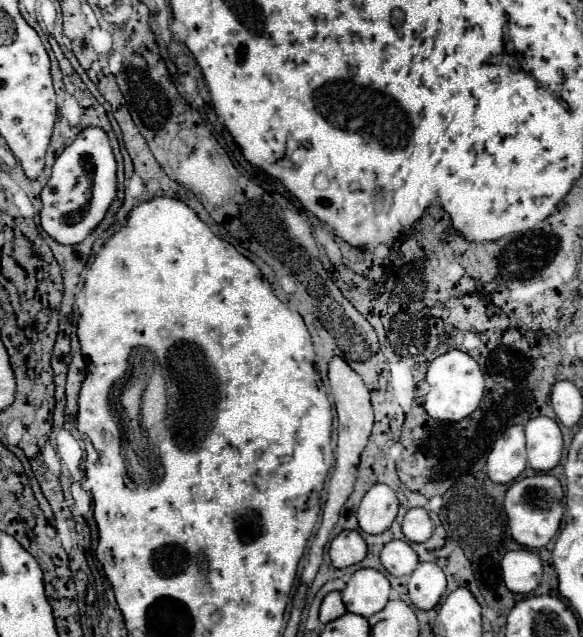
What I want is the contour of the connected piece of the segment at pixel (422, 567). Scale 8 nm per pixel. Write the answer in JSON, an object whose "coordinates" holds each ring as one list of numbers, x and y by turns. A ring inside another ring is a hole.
{"coordinates":[[420,563,408,577,408,595,418,609,432,609,446,589,446,577,436,563]]}

